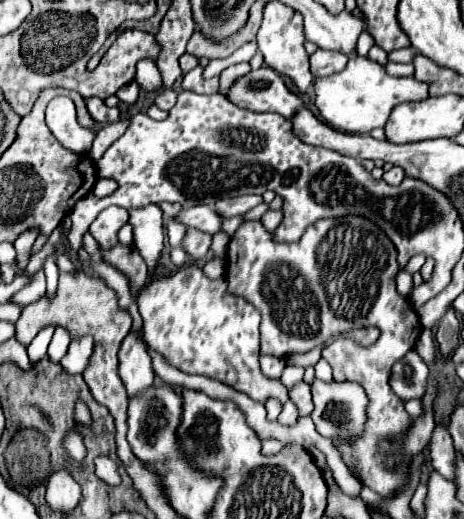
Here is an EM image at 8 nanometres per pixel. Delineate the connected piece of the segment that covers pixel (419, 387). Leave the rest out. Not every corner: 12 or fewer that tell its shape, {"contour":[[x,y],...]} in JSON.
{"contour":[[411,350],[389,384],[403,402],[425,394],[429,368]]}

